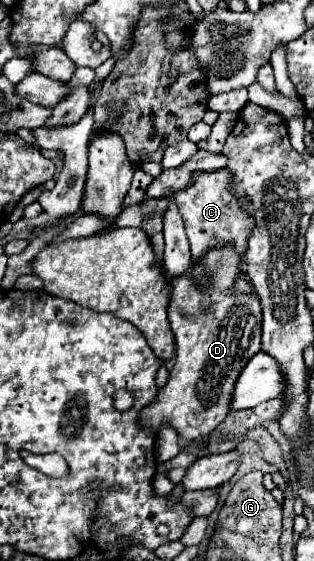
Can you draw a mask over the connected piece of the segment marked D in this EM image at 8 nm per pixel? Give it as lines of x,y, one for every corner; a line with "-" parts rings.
223,244
221,248
209,248
201,260
193,260
191,270
187,274
173,278
171,300
169,300
169,322
177,344
175,366
169,374
167,386
157,392
157,400
145,406
145,410
141,410
141,424
145,428
153,428
157,432
161,424
171,420
171,426
177,428
183,438
197,440
213,432
217,424
223,422
225,416
229,414
237,376
241,374
249,358
261,350
259,298
257,294
237,294
233,290
235,280
241,272
239,264
241,264
241,254
231,244

